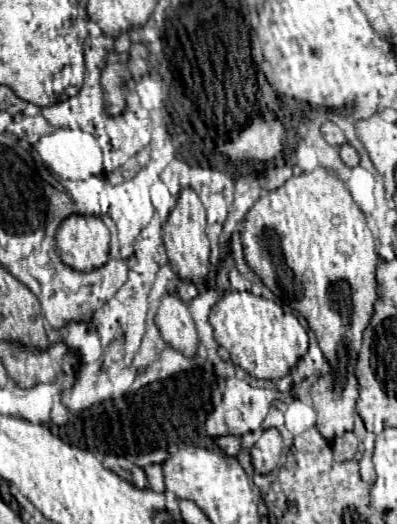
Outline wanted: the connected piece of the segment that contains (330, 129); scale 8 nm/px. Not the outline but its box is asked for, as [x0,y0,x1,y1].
[321,122,347,146]

